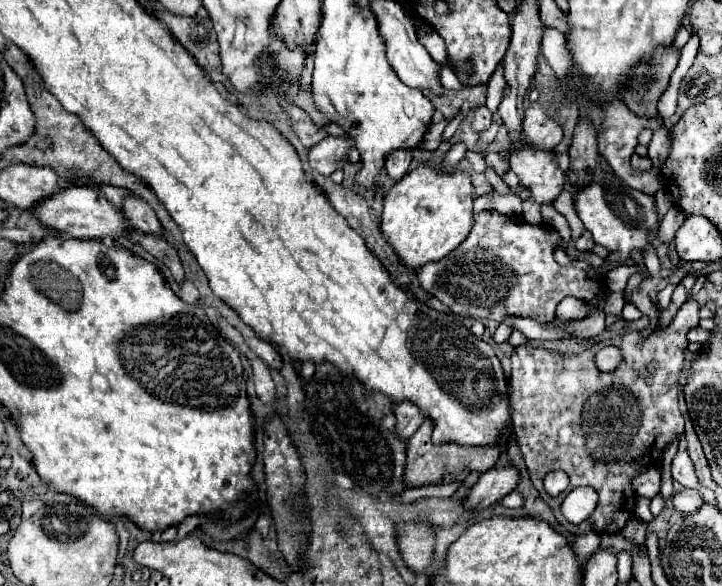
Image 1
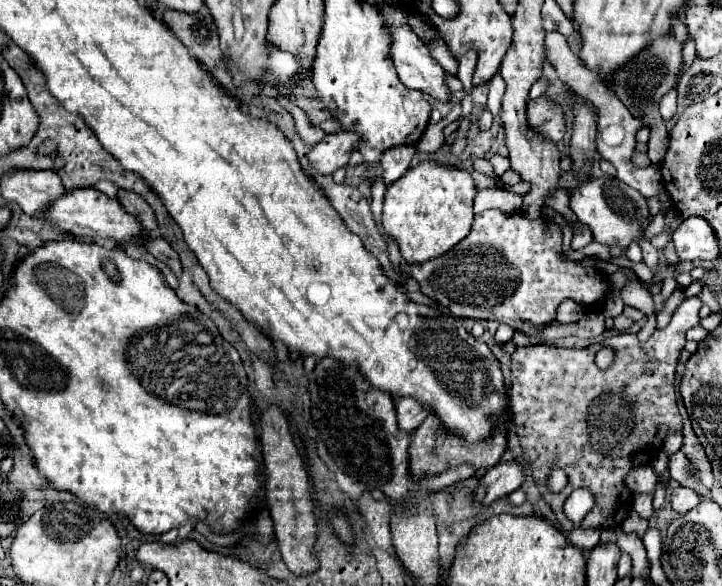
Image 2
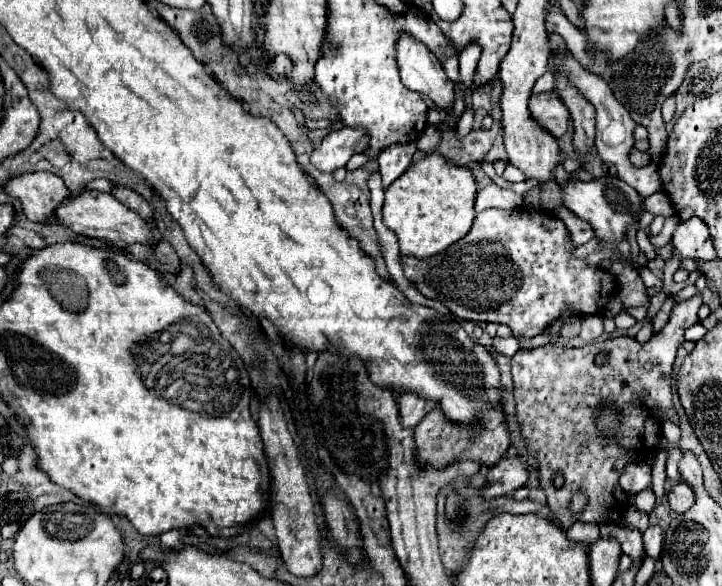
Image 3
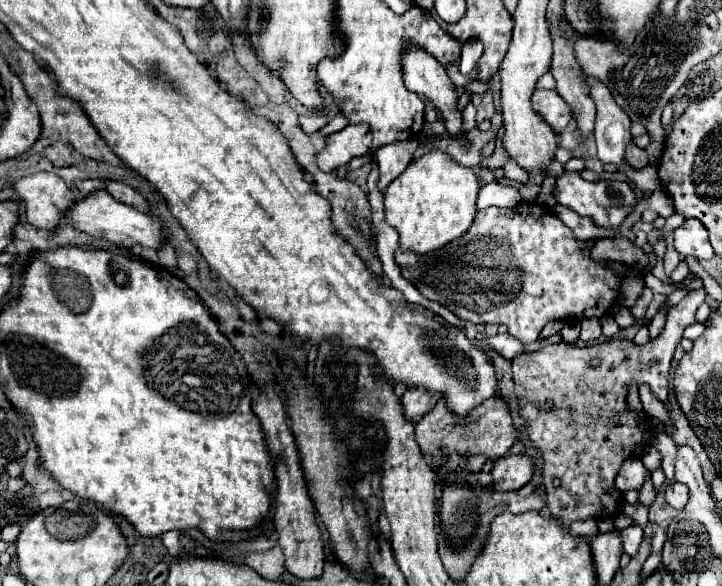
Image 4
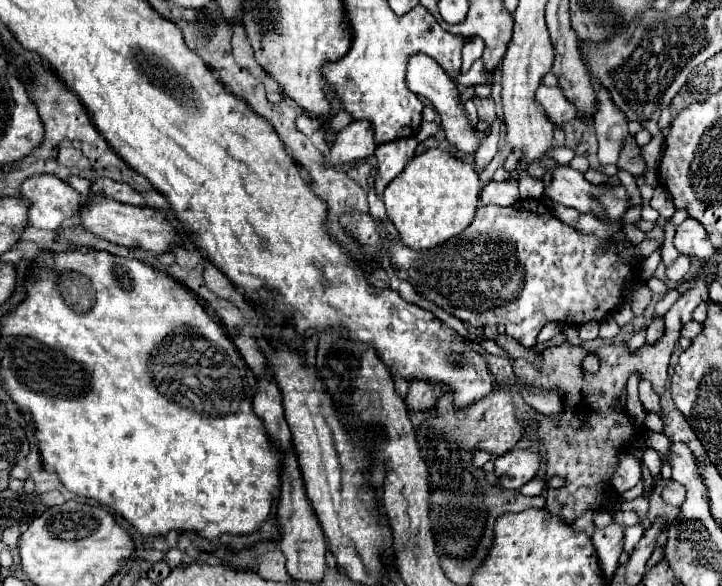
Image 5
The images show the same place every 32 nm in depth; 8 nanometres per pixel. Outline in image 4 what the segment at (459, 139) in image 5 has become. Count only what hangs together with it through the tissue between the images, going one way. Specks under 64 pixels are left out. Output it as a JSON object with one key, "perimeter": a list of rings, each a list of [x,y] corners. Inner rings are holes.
{"perimeter":[[[404,52],[404,84],[408,90],[420,94],[420,96],[426,96],[440,112],[442,116],[442,122],[446,126],[446,132],[450,138],[454,140],[460,140],[462,146],[470,146],[468,138],[466,138],[466,132],[464,132],[464,118],[462,118],[462,110],[458,110],[456,102],[458,102],[458,94],[456,94],[456,86],[454,82],[448,78],[446,74],[446,68],[434,58],[434,56],[428,56],[428,52]]]}

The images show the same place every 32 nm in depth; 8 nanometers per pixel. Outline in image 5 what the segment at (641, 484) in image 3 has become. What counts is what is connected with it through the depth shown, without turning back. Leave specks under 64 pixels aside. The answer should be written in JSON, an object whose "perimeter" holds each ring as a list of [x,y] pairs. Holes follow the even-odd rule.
{"perimeter":[[[624,452],[624,456],[618,458],[618,466],[616,472],[610,478],[612,490],[618,494],[624,494],[626,490],[634,488],[642,478],[642,470],[640,470],[640,462],[636,456]]]}

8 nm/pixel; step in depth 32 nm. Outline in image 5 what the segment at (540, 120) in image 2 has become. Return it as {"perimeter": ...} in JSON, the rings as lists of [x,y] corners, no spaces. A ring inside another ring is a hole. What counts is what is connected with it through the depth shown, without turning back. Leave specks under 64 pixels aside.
{"perimeter":[[[540,86],[536,100],[544,106],[546,114],[558,128],[562,128],[570,118],[580,118],[580,110],[562,94],[558,86]]]}

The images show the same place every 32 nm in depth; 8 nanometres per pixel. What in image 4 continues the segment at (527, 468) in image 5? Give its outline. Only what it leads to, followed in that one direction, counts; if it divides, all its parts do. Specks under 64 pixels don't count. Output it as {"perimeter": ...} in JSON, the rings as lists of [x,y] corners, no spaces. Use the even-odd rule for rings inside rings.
{"perimeter":[[[506,454],[494,462],[492,476],[494,476],[494,486],[492,490],[498,492],[510,492],[510,490],[520,490],[524,484],[530,482],[534,474],[534,456],[530,454]]]}

